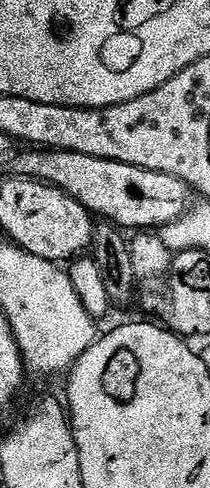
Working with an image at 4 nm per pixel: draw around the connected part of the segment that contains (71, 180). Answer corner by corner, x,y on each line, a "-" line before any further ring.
43,150
40,155
24,158
24,175
64,190
96,219
106,220
127,232
151,232
168,226
187,213
192,205
191,187
177,180
177,176
169,176
165,172
153,172
97,156
85,156
81,152

